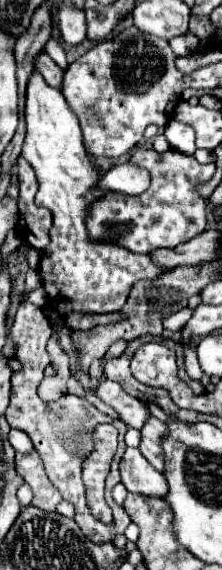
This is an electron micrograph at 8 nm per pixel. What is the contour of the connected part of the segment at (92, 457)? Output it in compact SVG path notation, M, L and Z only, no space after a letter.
M110 423L96 425L92 433L92 443L94 449L88 453L88 457L82 459L82 481L86 487L86 499L92 515L104 525L112 525L112 509L106 507L104 501L104 479L110 471L110 461L118 445L116 427Z

